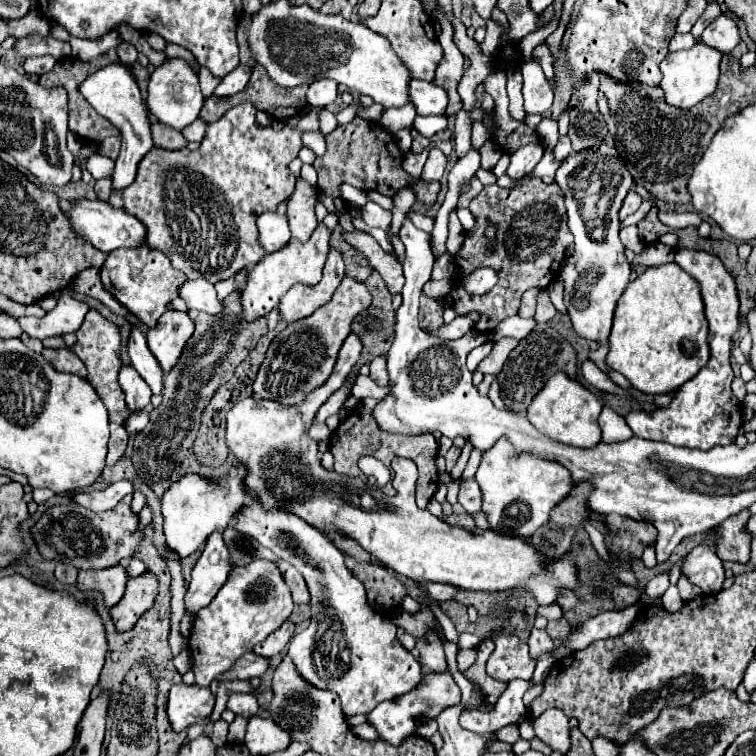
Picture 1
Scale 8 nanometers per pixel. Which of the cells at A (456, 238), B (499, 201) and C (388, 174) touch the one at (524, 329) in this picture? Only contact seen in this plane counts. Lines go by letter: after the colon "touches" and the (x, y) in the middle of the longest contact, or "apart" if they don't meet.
A: apart
B: touches (501, 321)
C: apart

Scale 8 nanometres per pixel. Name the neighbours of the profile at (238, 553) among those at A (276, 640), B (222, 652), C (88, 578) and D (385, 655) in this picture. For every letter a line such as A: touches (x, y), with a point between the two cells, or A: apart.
A: apart
B: touches (260, 558)
C: apart
D: touches (259, 543)

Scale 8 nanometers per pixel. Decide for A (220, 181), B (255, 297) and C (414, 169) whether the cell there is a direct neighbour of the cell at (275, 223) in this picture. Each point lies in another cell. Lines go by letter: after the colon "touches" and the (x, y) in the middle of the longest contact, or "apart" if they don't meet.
A: touches (258, 229)
B: touches (279, 249)
C: apart

